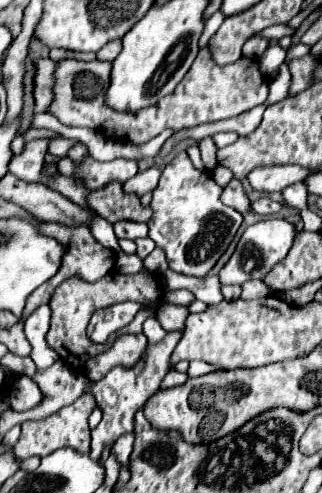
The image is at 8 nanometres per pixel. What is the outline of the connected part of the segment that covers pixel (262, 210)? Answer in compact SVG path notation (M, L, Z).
M262 197L262 199L258 199L258 201L252 203L252 211L260 213L260 215L274 215L274 213L278 213L280 209L282 209L282 203L272 201L270 197Z

